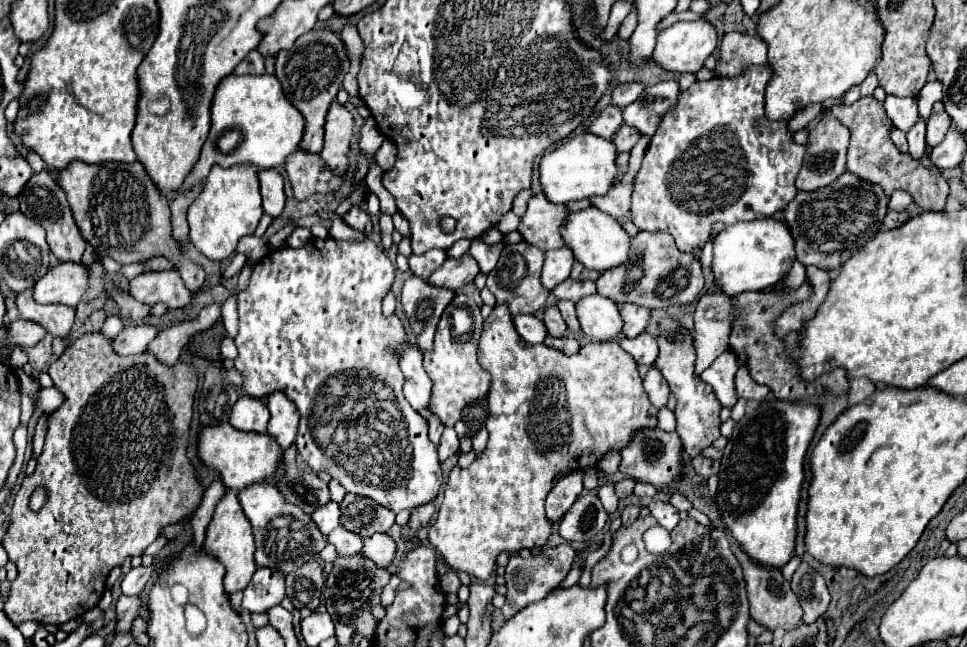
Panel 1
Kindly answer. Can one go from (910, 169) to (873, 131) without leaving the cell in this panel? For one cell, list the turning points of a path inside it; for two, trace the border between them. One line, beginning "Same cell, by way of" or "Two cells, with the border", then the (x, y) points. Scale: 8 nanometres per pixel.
Same cell, by way of (907, 169), (884, 166)

